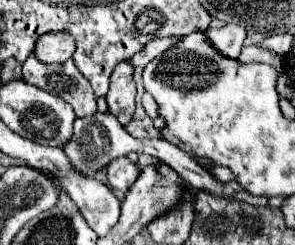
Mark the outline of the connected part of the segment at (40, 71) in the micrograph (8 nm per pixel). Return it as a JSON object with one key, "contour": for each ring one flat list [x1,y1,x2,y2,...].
{"contour":[[30,53,24,61,22,73,30,85,68,101,78,117,88,117,98,111,96,97,88,85,88,79,76,69,72,59,68,59,64,65,46,65,36,59,34,53]]}

